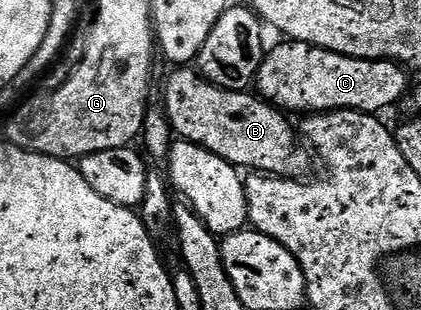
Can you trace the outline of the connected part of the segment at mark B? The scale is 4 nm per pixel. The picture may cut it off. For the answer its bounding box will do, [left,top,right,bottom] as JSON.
[163,66,310,178]

